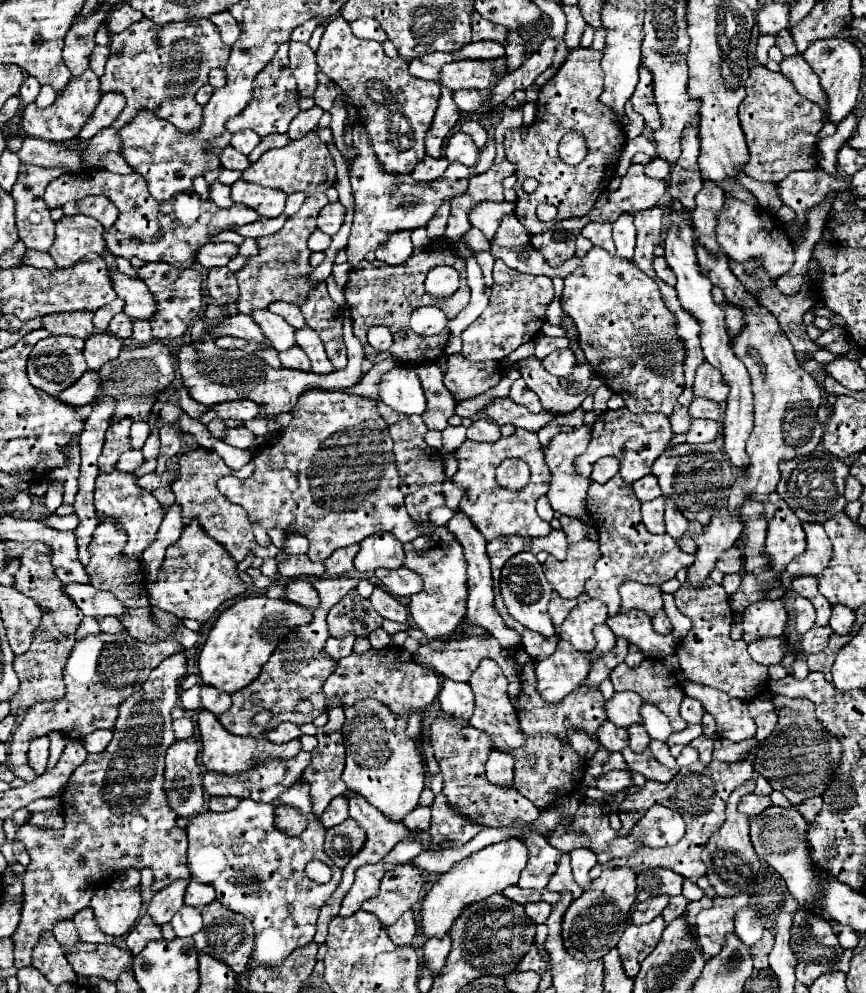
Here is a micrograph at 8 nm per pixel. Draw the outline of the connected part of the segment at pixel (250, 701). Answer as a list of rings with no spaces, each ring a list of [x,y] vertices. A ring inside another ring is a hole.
[[[318,578],[314,580],[314,588],[318,590],[320,594],[320,608],[318,610],[312,610],[314,614],[314,620],[308,624],[308,626],[302,626],[300,630],[288,634],[276,648],[276,652],[270,656],[270,660],[266,662],[266,666],[262,668],[260,676],[250,682],[244,690],[238,690],[236,694],[232,694],[232,706],[230,710],[226,710],[224,714],[218,716],[220,724],[230,732],[230,734],[236,734],[236,736],[252,736],[252,738],[262,738],[266,736],[266,732],[270,728],[264,728],[264,730],[254,730],[250,732],[250,728],[246,730],[244,728],[244,712],[250,710],[250,714],[256,714],[258,710],[262,708],[268,708],[268,710],[274,710],[276,712],[276,718],[274,722],[312,722],[316,716],[320,716],[324,712],[324,696],[322,696],[322,684],[324,680],[328,678],[328,674],[332,674],[332,670],[336,670],[336,662],[330,660],[326,654],[324,654],[324,644],[328,640],[328,628],[326,628],[326,614],[328,610],[332,608],[332,604],[336,604],[340,598],[344,598],[344,594],[348,594],[348,590],[356,588],[358,580],[354,578]],[[302,698],[308,698],[312,700],[312,706],[314,710],[308,714],[308,716],[302,716],[302,714],[296,714],[294,712],[294,706],[298,700]]]

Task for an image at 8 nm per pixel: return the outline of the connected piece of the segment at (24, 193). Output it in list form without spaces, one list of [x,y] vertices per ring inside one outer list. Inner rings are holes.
[[[20,166],[20,174],[18,180],[12,188],[12,198],[16,200],[16,226],[18,226],[18,234],[20,240],[26,244],[28,250],[40,250],[46,252],[52,246],[54,240],[54,222],[50,218],[50,208],[44,204],[42,194],[44,188],[48,186],[48,182],[52,182],[52,178],[58,178],[62,174],[60,168],[38,168],[38,166]]]

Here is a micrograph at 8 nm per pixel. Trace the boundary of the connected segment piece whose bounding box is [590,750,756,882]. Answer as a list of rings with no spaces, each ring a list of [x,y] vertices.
[[[752,750],[752,754],[748,754],[748,758],[744,758],[744,762],[736,762],[736,764],[724,764],[720,760],[712,760],[710,764],[702,764],[702,762],[696,762],[696,764],[690,764],[690,766],[684,766],[680,768],[680,772],[666,784],[662,782],[652,782],[648,780],[636,794],[628,796],[622,804],[620,804],[620,822],[622,822],[622,828],[616,832],[618,836],[624,836],[632,830],[632,826],[646,814],[646,810],[654,804],[662,804],[662,806],[668,806],[672,810],[676,810],[684,822],[686,822],[686,834],[682,836],[682,840],[674,846],[666,846],[666,848],[656,848],[656,850],[640,850],[636,856],[628,856],[628,858],[618,858],[618,860],[612,860],[608,862],[606,866],[604,864],[596,864],[592,870],[590,870],[590,878],[596,880],[600,876],[600,872],[604,868],[622,868],[622,866],[628,866],[632,868],[636,874],[648,870],[648,868],[656,868],[656,866],[664,866],[664,868],[670,868],[678,874],[682,874],[684,878],[690,878],[692,882],[696,882],[702,874],[706,874],[706,866],[700,858],[708,838],[712,834],[716,834],[716,830],[720,830],[722,822],[724,822],[724,808],[726,808],[726,802],[728,802],[728,796],[734,788],[738,788],[740,784],[744,784],[748,778],[752,778],[752,774],[756,772],[754,770],[754,756],[756,756],[756,750]]]

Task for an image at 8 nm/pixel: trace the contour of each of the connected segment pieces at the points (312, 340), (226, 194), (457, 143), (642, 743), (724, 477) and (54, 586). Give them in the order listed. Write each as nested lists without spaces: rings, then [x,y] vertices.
[[[300,328],[296,330],[296,344],[306,352],[306,356],[312,362],[312,372],[314,374],[332,374],[334,366],[328,362],[328,356],[324,352],[324,346],[318,338],[318,334],[312,328]]]
[[[212,182],[210,184],[210,198],[220,208],[230,208],[234,204],[232,198],[230,198],[230,186],[226,186],[222,182]]]
[[[456,132],[450,140],[448,140],[448,146],[446,146],[446,158],[450,162],[462,162],[466,166],[474,166],[476,160],[478,160],[478,154],[480,150],[476,148],[474,140],[464,134],[464,132]]]
[[[634,724],[628,728],[628,734],[630,734],[630,750],[636,754],[642,754],[650,744],[650,736],[646,728],[642,724]]]
[[[712,442],[712,444],[676,444],[656,462],[652,464],[652,474],[658,478],[662,494],[666,498],[672,498],[672,502],[678,506],[678,510],[688,518],[696,520],[702,526],[706,526],[716,514],[726,510],[730,486],[734,484],[734,468],[728,462],[728,456]]]
[[[32,542],[20,556],[20,568],[16,572],[14,588],[26,594],[28,598],[32,598],[40,606],[42,618],[40,618],[40,626],[36,628],[30,650],[22,656],[16,656],[14,660],[14,670],[20,678],[20,690],[10,700],[12,716],[20,716],[28,712],[28,708],[32,708],[32,704],[36,702],[64,698],[62,670],[68,660],[68,654],[72,652],[72,646],[76,644],[76,630],[84,618],[84,614],[80,614],[80,608],[64,594],[64,584],[56,578],[56,572],[52,570],[50,550],[40,552],[40,548],[48,548],[48,546],[44,546],[44,542]]]

